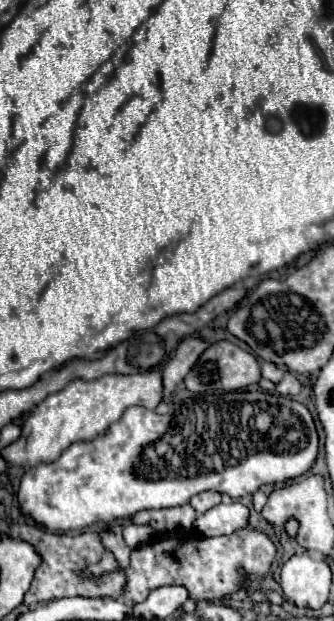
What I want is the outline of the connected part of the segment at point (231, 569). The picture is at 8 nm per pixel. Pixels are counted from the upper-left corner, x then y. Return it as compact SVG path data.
M246 526L230 536L214 536L214 538L198 538L198 534L190 534L186 538L180 534L160 534L152 538L150 544L132 550L128 568L120 568L114 554L106 550L102 554L102 560L98 564L90 564L84 574L100 580L106 574L122 572L126 576L122 598L132 604L144 602L150 590L156 590L158 586L174 586L174 584L184 586L188 590L188 598L194 602L198 600L220 602L224 596L238 592L244 582L258 584L260 580L264 580L270 572L274 558L276 558L276 544L272 542L272 538L254 526Z

